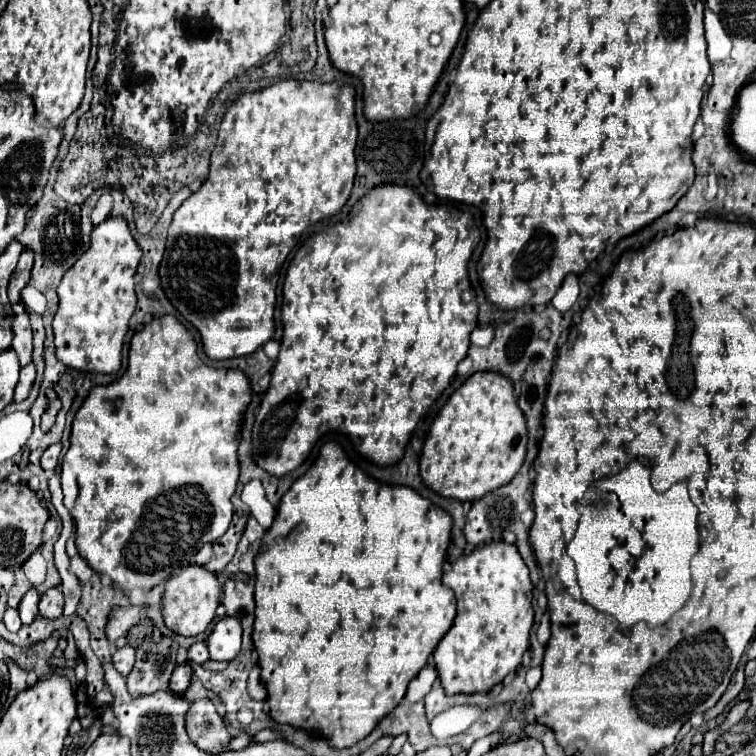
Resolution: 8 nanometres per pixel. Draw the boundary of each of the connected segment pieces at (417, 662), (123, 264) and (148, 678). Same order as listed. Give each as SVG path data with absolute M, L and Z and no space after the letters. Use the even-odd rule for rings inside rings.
M328 442L322 446L318 460L312 468L300 476L292 488L282 496L278 514L270 530L266 530L260 552L254 560L256 566L256 584L254 584L254 600L256 600L256 620L252 630L254 650L258 652L258 666L260 678L268 692L270 704L270 718L278 724L290 724L300 728L308 734L318 734L330 742L330 746L342 750L344 746L354 746L368 734L372 734L374 726L398 706L404 698L410 680L428 664L438 642L450 630L454 616L456 616L456 598L454 592L442 586L442 564L446 558L446 548L450 544L450 530L452 518L436 508L430 506L422 496L418 496L412 488L406 486L384 486L368 478L356 464L348 460L342 448L336 442Z
M106 218L92 230L90 248L74 262L74 266L64 274L58 286L58 310L54 314L54 346L56 358L70 370L78 372L96 372L96 374L114 374L122 366L122 342L128 330L128 320L136 308L136 268L140 262L142 250L130 234L130 228L124 218Z
M146 638L138 648L136 648L136 664L134 670L126 676L126 684L132 696L146 696L146 694L154 694L158 690L166 690L168 688L168 680L174 672L176 666L176 650L178 644L172 638L160 638L158 644L152 644L150 638Z

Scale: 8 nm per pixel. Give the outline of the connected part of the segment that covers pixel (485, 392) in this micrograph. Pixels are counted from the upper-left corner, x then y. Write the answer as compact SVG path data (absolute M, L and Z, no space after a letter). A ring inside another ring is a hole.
M472 374L434 418L422 448L422 482L444 498L474 502L498 486L506 486L526 456L526 420L514 398L512 382L502 374Z

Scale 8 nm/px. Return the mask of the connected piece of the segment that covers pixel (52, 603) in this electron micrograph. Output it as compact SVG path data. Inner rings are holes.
M50 588L48 592L42 594L40 604L38 604L38 610L40 610L40 616L42 618L54 620L54 618L62 616L62 606L64 606L64 598L62 598L60 588Z

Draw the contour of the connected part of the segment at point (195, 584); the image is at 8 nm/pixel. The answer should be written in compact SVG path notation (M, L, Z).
M186 566L176 576L172 576L164 586L162 596L162 618L166 628L180 636L198 636L208 628L214 612L220 604L220 582L204 566Z

